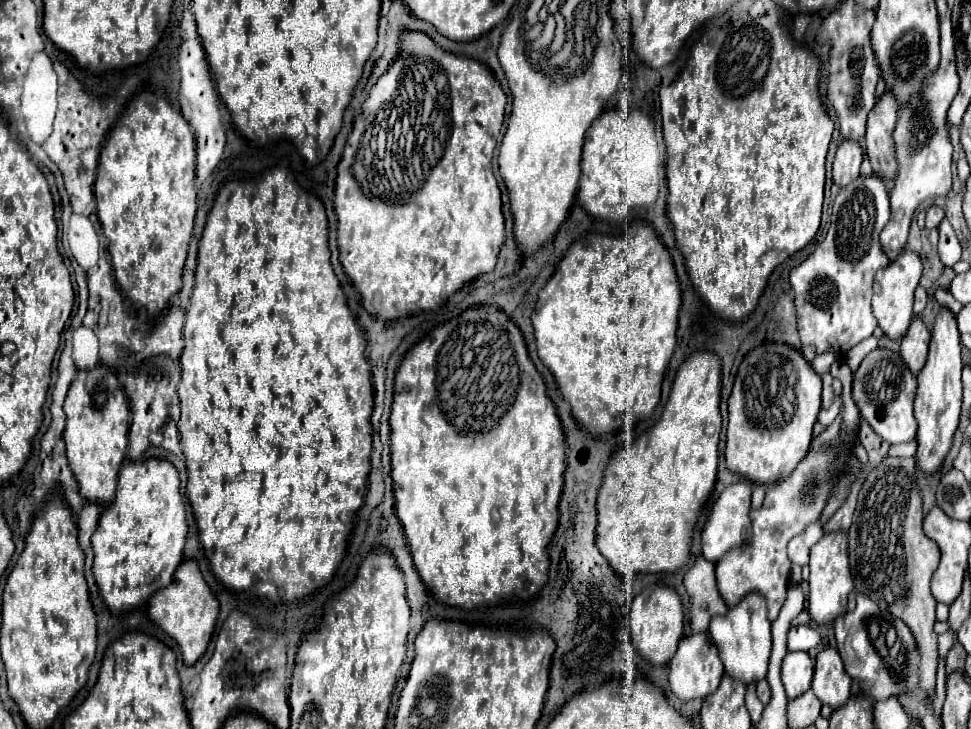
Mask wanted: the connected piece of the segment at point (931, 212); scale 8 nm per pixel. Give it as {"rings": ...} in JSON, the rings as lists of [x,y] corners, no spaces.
{"rings":[[[932,206],[928,208],[928,214],[926,214],[926,228],[938,228],[938,224],[942,222],[944,218],[944,210],[940,206]]]}

